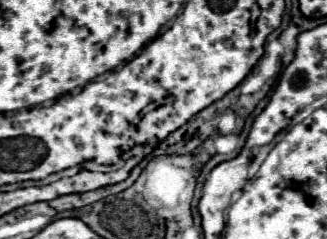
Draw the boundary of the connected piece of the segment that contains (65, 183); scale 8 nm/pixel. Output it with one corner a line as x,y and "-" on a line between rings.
132,157
126,161
124,167
110,171
110,173
100,173
100,171
86,171
82,169
78,175
74,177
64,177
54,181
54,199
60,195
68,195
68,193
82,193
82,191
92,191
92,189
100,189
106,185
114,185
118,181
124,181
130,173
130,169
138,163
138,157

